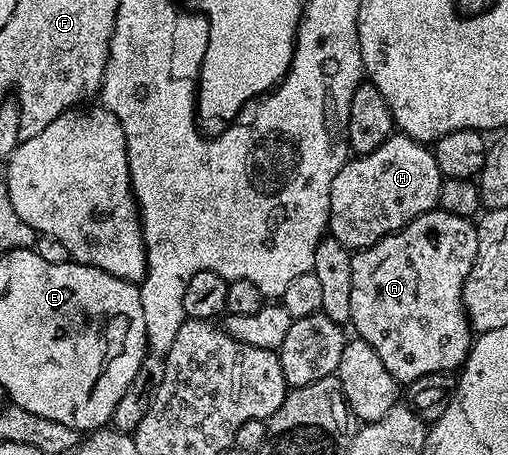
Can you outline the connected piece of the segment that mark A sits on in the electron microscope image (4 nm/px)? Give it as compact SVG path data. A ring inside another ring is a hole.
M440 208L429 210L402 230L388 234L374 246L358 250L351 264L351 316L356 337L362 338L375 352L391 376L399 384L419 380L419 376L448 374L460 371L469 349L473 347L474 331L465 315L463 284L477 259L477 228L470 219L455 216Z

